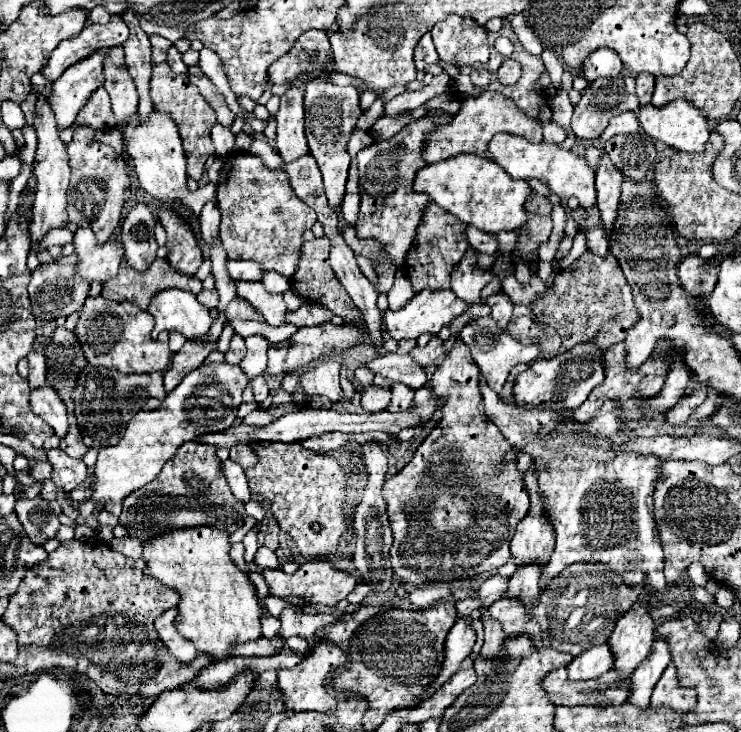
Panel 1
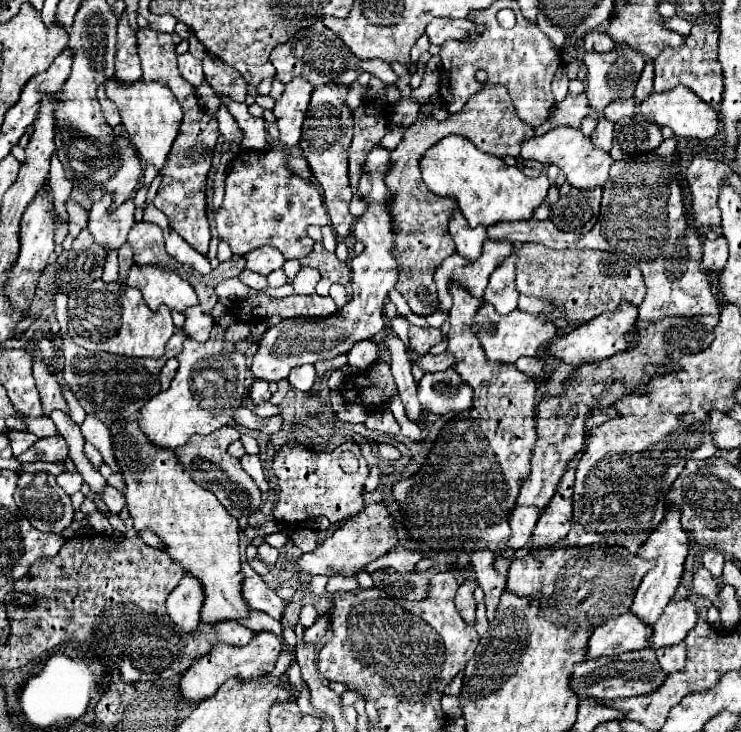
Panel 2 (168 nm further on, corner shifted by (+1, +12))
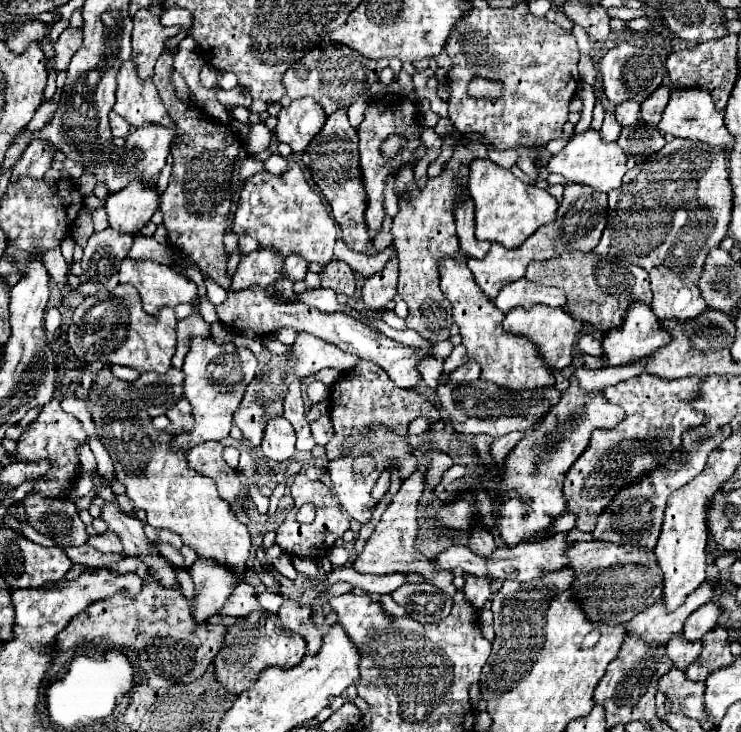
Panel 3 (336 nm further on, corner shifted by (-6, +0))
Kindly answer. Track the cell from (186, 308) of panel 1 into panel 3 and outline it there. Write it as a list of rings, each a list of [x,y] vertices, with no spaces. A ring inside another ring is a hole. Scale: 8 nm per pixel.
[[[124,258],[118,276],[120,276],[120,282],[122,284],[134,284],[138,288],[140,298],[142,298],[142,308],[148,314],[158,314],[160,308],[164,308],[164,306],[174,308],[174,306],[184,304],[184,302],[190,304],[198,296],[196,284],[192,280],[184,278],[182,274],[178,274],[170,266],[162,266],[162,264],[156,264],[152,260],[132,260],[132,258]]]

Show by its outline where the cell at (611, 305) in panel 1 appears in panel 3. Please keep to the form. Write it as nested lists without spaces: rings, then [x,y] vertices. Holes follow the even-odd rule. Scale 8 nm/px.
[[[574,250],[574,252],[564,252],[558,258],[530,262],[526,270],[526,278],[534,284],[560,286],[568,296],[564,310],[578,320],[586,320],[586,324],[594,326],[600,332],[608,332],[614,326],[622,324],[624,314],[632,302],[650,304],[652,300],[648,272],[644,268],[624,258],[600,256],[594,252],[584,254]]]

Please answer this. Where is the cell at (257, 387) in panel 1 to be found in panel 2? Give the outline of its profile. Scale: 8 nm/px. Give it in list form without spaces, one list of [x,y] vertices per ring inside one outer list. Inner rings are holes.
[[[255,380],[255,382],[251,384],[249,392],[251,392],[251,398],[253,398],[255,402],[267,402],[269,396],[271,396],[271,392],[269,392],[265,380]]]

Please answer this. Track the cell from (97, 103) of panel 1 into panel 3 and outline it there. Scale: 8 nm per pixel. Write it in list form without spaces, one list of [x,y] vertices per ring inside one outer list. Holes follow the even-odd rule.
[[[110,112],[110,128],[112,128],[114,136],[122,136],[122,138],[126,138],[130,132],[130,124],[116,112]]]

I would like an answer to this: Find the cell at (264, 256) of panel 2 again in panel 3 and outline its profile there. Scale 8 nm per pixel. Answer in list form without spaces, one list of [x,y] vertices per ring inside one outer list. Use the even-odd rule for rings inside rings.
[[[292,254],[292,256],[288,256],[284,260],[284,278],[288,278],[290,282],[304,280],[306,272],[308,272],[308,262],[302,260],[302,256]]]

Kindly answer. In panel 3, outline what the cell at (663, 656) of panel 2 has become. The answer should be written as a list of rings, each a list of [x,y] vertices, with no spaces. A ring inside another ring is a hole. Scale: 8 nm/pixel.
[[[682,634],[674,636],[674,640],[668,642],[668,656],[672,658],[674,666],[680,670],[686,670],[698,656],[700,656],[700,640],[686,640]]]

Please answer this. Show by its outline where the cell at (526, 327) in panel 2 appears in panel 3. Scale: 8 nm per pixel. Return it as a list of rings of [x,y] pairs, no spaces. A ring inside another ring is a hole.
[[[534,304],[530,310],[520,308],[520,306],[510,310],[504,318],[504,328],[510,330],[510,332],[528,336],[540,348],[540,352],[544,354],[548,366],[554,368],[554,370],[562,370],[562,368],[572,364],[580,332],[586,328],[586,324],[582,320],[572,318],[562,308],[550,308],[550,306],[544,306],[544,304]]]

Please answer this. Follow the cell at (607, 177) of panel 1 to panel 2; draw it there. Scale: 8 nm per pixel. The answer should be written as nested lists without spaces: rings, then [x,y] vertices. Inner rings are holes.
[[[599,120],[597,122],[597,128],[591,136],[591,142],[595,144],[595,148],[603,148],[605,152],[611,150],[611,140],[613,140],[613,122],[609,120]]]

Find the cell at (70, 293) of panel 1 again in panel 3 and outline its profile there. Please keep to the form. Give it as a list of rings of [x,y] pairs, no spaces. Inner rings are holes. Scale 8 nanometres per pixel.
[[[110,226],[102,232],[94,232],[84,248],[82,268],[84,274],[80,276],[80,292],[84,296],[96,294],[102,286],[108,290],[118,284],[118,268],[120,262],[126,258],[134,242],[134,236],[126,236],[122,232],[114,232]]]

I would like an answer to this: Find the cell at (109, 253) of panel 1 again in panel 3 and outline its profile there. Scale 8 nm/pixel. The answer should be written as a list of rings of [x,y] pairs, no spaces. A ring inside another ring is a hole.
[[[132,180],[126,188],[112,194],[106,204],[108,220],[114,230],[138,232],[158,210],[160,194],[156,186]]]

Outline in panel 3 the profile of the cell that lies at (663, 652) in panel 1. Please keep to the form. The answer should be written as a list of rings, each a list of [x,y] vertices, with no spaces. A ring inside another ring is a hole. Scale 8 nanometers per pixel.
[[[708,602],[702,608],[698,608],[698,612],[694,612],[686,620],[686,628],[684,628],[686,640],[700,640],[708,630],[716,626],[720,614],[722,614],[722,608],[716,602]]]

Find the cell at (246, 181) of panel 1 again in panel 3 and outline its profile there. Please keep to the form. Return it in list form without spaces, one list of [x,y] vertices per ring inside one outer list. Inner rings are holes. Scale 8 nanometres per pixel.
[[[290,162],[290,170],[282,176],[260,172],[246,180],[232,230],[238,236],[254,236],[262,248],[276,248],[284,258],[298,254],[306,262],[318,264],[328,264],[334,258],[332,248],[340,234],[338,224],[330,218],[320,194],[304,180],[296,162]]]

